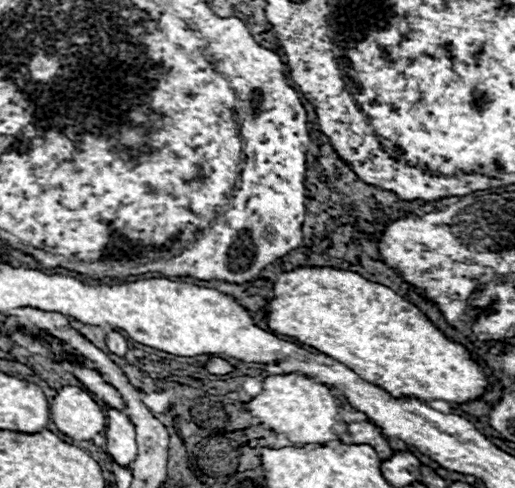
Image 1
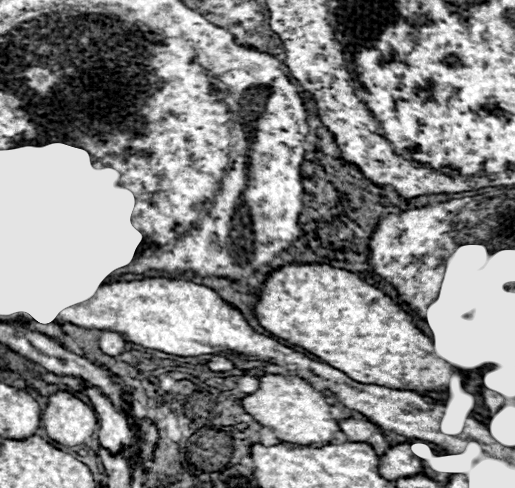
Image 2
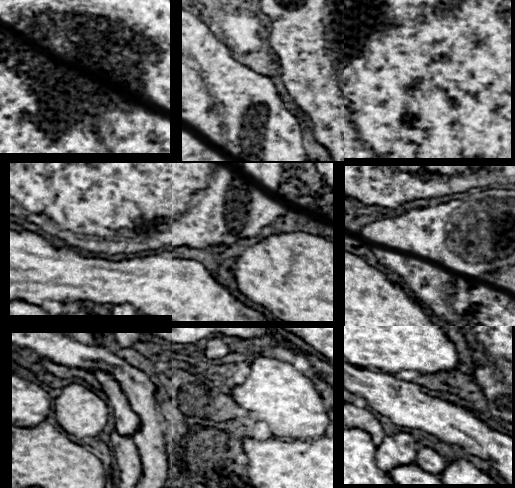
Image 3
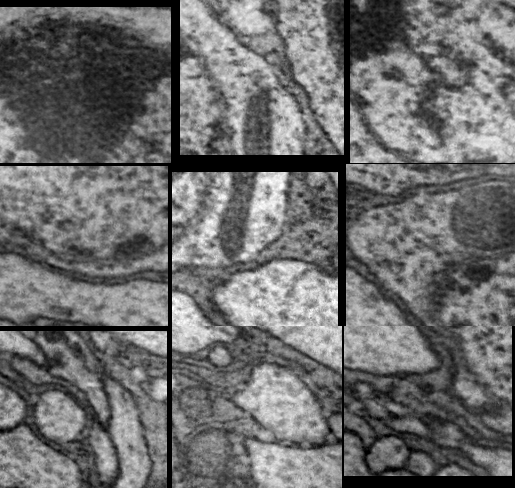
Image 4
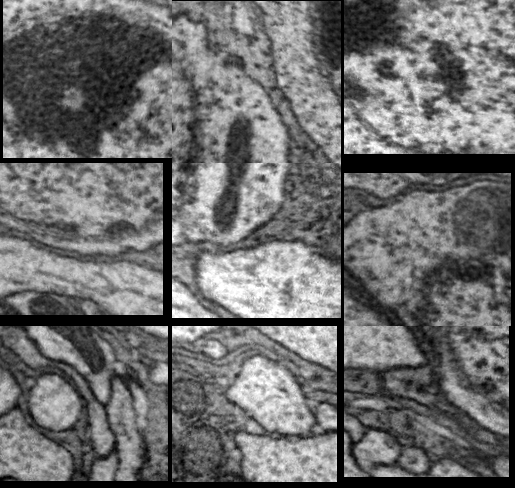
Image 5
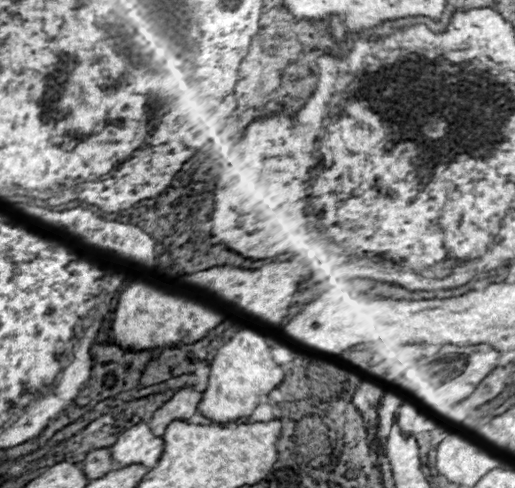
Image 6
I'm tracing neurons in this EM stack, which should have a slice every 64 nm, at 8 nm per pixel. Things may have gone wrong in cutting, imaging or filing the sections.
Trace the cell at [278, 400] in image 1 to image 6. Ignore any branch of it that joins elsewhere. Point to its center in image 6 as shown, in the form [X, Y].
[239, 376]

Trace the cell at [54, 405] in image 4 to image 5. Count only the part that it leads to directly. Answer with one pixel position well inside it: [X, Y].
[52, 402]

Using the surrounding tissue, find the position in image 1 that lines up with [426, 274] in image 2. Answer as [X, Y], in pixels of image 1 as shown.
[436, 275]

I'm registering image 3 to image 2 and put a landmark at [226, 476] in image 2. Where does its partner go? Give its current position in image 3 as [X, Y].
[223, 476]

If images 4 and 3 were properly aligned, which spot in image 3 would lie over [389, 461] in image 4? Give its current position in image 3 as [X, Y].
[396, 456]

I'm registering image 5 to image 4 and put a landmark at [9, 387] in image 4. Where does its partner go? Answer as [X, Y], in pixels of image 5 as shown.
[6, 369]

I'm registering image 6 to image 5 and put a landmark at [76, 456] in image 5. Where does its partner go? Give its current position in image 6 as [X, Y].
[429, 447]

